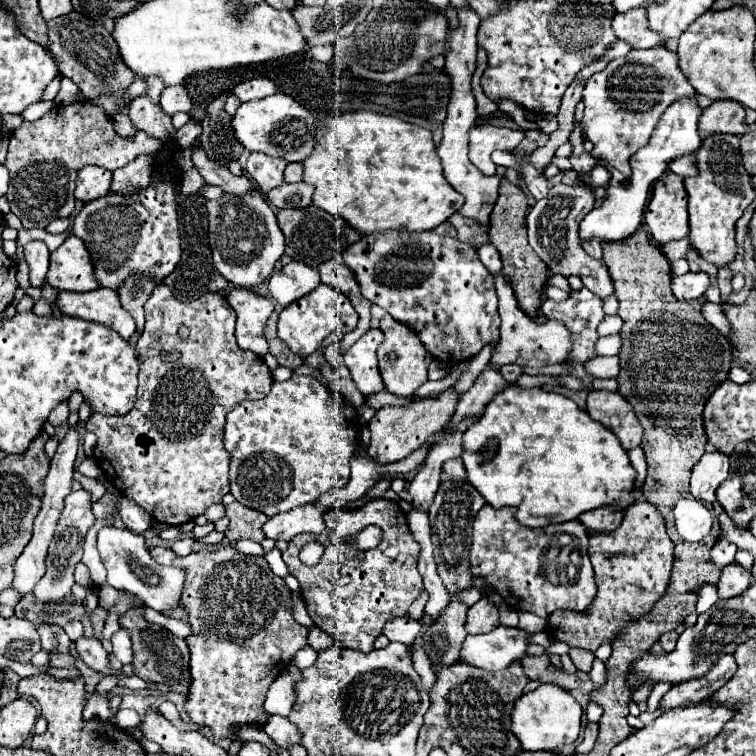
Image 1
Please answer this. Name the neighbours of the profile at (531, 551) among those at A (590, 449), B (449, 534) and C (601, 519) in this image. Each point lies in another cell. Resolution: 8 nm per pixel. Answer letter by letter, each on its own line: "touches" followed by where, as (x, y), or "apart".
A: touches (528, 525)
B: touches (471, 538)
C: touches (583, 525)

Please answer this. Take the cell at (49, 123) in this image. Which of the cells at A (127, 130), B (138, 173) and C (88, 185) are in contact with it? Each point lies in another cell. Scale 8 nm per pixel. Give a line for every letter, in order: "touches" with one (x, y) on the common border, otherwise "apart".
A: touches (119, 133)
B: touches (131, 161)
C: touches (81, 169)

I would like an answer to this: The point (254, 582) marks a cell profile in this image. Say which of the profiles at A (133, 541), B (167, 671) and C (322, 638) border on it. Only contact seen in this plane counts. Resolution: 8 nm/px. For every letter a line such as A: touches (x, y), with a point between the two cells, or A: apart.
A: touches (171, 566)
B: touches (189, 666)
C: touches (308, 636)

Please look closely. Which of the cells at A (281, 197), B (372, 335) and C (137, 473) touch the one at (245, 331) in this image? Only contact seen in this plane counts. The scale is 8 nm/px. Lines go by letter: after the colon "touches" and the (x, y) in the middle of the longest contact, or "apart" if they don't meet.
A: apart
B: apart
C: touches (234, 331)

